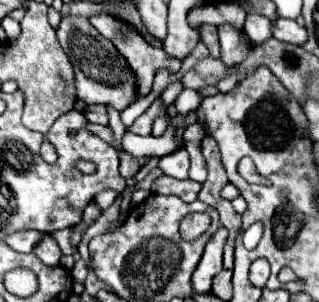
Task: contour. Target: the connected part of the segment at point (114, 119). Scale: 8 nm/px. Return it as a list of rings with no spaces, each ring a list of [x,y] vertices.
[[[107,107],[107,115],[109,115],[109,125],[111,125],[111,129],[115,131],[115,137],[117,137],[117,141],[119,141],[121,135],[127,131],[127,129],[123,127],[123,123],[121,123],[119,111],[115,111],[113,107]]]

